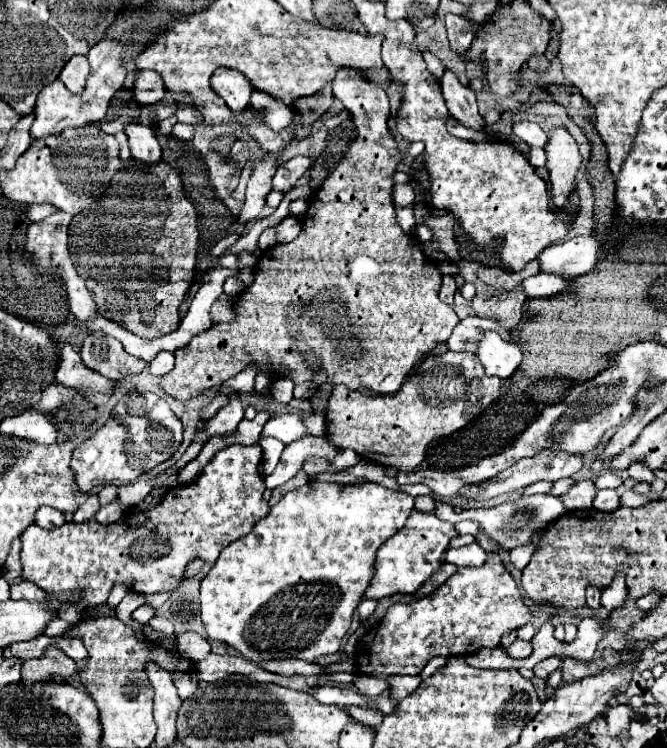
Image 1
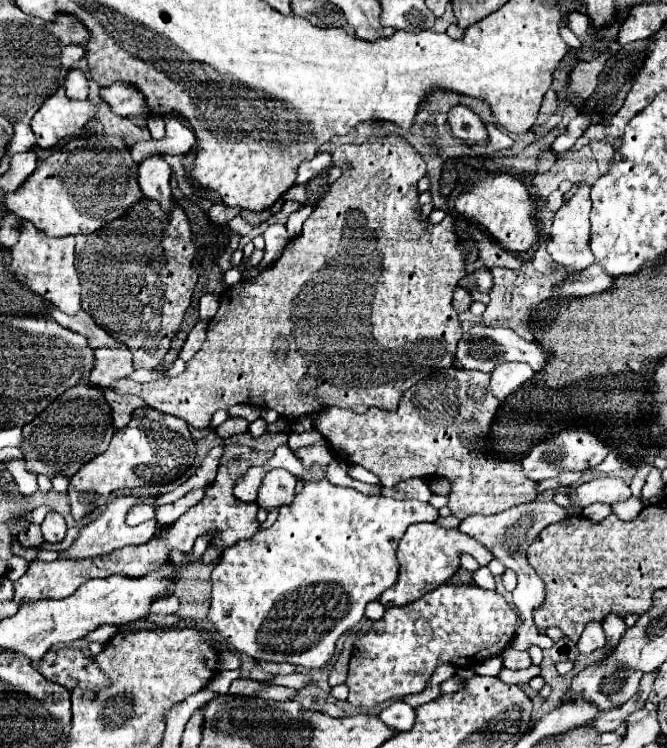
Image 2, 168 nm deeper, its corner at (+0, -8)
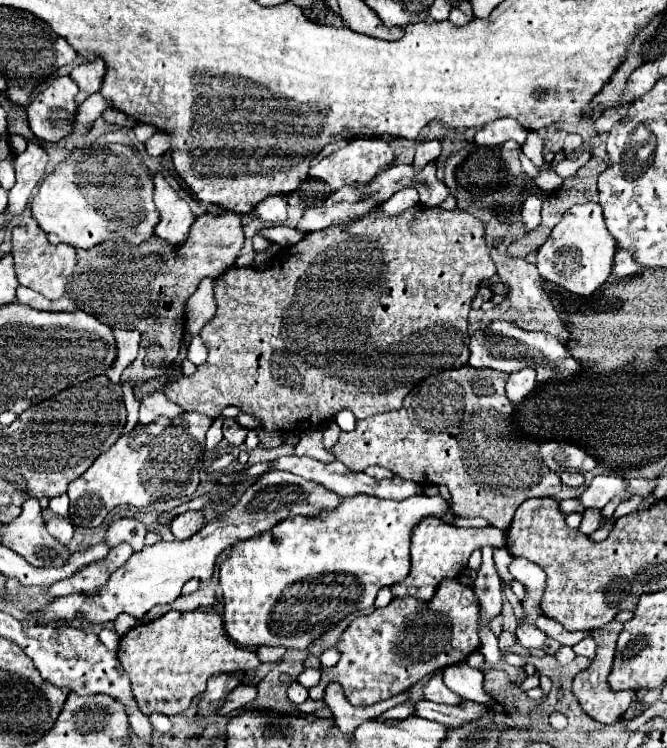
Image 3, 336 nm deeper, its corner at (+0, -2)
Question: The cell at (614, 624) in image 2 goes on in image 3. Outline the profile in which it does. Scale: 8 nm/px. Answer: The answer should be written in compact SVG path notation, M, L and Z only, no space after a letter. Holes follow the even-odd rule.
M608 622L606 626L596 628L596 630L590 632L592 638L596 640L596 644L598 644L596 656L594 656L592 664L574 678L574 684L572 684L572 694L580 702L582 710L590 718L594 718L596 722L602 722L602 724L614 724L616 720L620 720L620 716L626 712L626 708L630 706L630 702L634 700L634 694L636 694L636 692L630 692L630 690L626 690L626 692L612 692L612 690L608 690L608 682L606 682L608 670L612 668L612 658L614 658L616 640L618 640L620 630L622 630L620 622Z

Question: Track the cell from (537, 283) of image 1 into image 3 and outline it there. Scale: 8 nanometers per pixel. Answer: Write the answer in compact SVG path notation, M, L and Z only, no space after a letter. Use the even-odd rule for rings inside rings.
M618 250L616 256L614 256L614 266L612 266L612 276L614 278L626 278L626 276L632 276L636 272L640 272L642 268L636 266L634 258L630 258L630 254L626 250Z

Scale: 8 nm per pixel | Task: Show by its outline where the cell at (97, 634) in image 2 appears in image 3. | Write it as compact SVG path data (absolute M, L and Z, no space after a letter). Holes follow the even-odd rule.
M120 614L116 620L114 620L114 630L118 636L124 636L132 626L138 624L138 618L132 618L128 614Z

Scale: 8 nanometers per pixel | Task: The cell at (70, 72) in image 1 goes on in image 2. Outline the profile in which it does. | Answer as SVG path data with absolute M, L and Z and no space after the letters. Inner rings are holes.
M70 70L66 76L66 96L72 100L86 100L88 98L88 78L82 70Z

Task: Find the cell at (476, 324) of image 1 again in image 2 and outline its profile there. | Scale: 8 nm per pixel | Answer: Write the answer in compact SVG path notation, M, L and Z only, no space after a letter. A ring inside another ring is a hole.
M484 324L472 326L462 336L456 358L462 368L474 368L480 372L492 372L492 368L496 368L496 364L502 364L502 362L528 362L534 372L540 372L548 362L548 354L544 352L544 348L540 344L524 340L510 328L490 328Z

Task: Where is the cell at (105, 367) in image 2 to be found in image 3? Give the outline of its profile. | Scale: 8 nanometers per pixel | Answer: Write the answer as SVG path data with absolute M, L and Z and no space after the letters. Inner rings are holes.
M114 330L116 338L116 360L114 364L106 370L106 378L112 384L120 382L122 370L136 358L138 354L138 344L140 344L140 334L136 330Z

